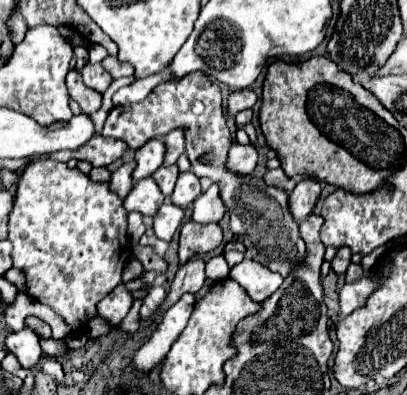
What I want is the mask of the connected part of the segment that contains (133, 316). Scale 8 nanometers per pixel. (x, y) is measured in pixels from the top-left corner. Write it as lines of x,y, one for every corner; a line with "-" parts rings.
135,299
128,314
122,320
119,327
115,327
115,328
121,329
129,333
137,332
140,327
141,320
142,320
139,314
139,310
140,310
142,303
143,303
142,299

